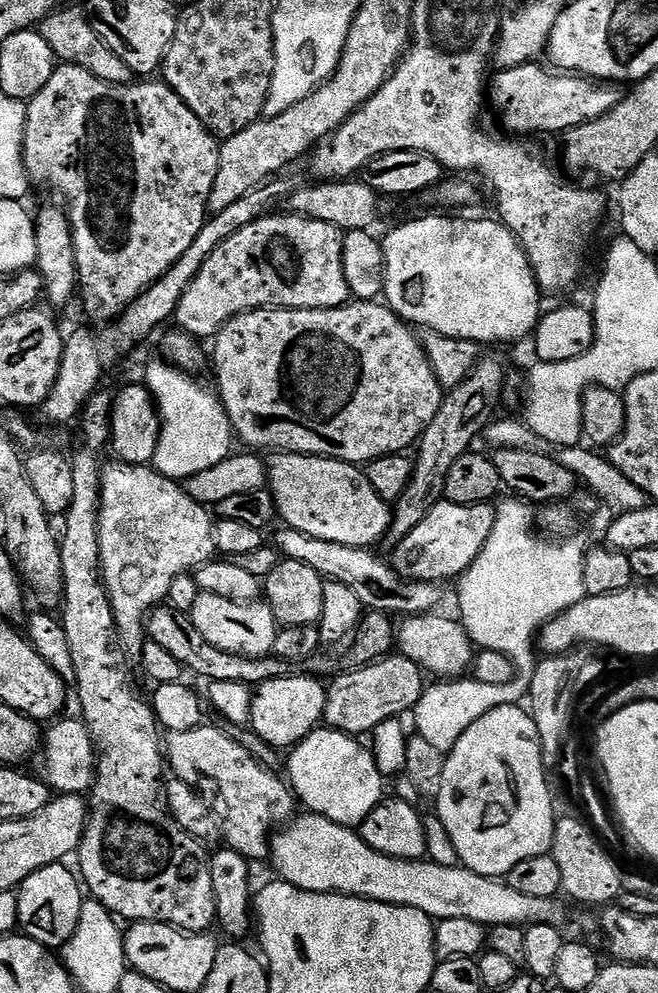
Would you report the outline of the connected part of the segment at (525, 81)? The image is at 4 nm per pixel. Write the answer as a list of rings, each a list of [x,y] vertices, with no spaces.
[[[533,62],[505,68],[497,71],[490,80],[490,104],[496,107],[500,120],[504,123],[505,133],[515,134],[520,138],[528,138],[531,132],[557,132],[563,134],[583,124],[594,122],[596,118],[602,118],[604,114],[610,114],[622,99],[622,92],[619,92],[617,85],[612,82],[597,82],[579,74],[565,74],[560,70],[553,70],[551,67],[543,68],[543,63]]]

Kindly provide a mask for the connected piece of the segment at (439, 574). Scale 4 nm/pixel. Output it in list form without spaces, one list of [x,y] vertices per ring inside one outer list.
[[[441,502],[402,538],[400,544],[391,549],[390,563],[394,571],[404,580],[418,582],[455,581],[464,575],[465,570],[478,558],[478,554],[486,546],[490,534],[494,530],[496,510],[491,503],[449,504]]]

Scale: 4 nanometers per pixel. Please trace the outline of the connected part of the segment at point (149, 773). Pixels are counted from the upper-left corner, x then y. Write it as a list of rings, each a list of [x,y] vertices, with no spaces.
[[[100,390],[84,405],[82,421],[84,420],[85,448],[78,449],[70,456],[74,470],[74,502],[63,517],[64,536],[62,532],[60,540],[64,599],[58,619],[64,626],[66,639],[70,642],[70,655],[74,658],[74,691],[80,699],[80,708],[84,711],[82,719],[96,741],[98,753],[96,781],[90,789],[88,825],[84,828],[84,837],[78,849],[78,876],[83,887],[92,891],[89,892],[91,899],[106,906],[106,910],[121,921],[148,920],[151,924],[171,924],[181,932],[204,934],[211,929],[208,928],[211,924],[217,923],[214,886],[210,878],[210,856],[204,845],[190,838],[190,834],[186,834],[186,830],[178,826],[176,819],[168,815],[168,805],[164,802],[166,744],[162,739],[162,729],[151,703],[145,697],[143,700],[132,685],[132,672],[128,669],[130,660],[120,647],[112,603],[100,571],[100,451],[109,447],[112,438],[113,403],[113,397],[108,397],[104,390]]]

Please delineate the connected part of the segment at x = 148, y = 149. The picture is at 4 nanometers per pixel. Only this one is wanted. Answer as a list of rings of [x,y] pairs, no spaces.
[[[61,63],[50,74],[50,82],[38,90],[33,100],[27,101],[28,113],[24,127],[24,169],[28,171],[28,179],[33,185],[48,184],[56,192],[64,195],[63,203],[66,205],[68,220],[72,223],[72,237],[74,238],[74,254],[76,255],[76,279],[78,281],[79,299],[84,299],[84,312],[92,320],[111,322],[129,308],[129,306],[147,290],[149,286],[158,282],[186,249],[198,238],[198,230],[202,230],[208,211],[210,190],[214,190],[214,178],[218,178],[218,158],[220,157],[220,144],[203,122],[191,112],[163,82],[157,84],[111,84],[102,82],[102,78],[94,78],[90,70],[82,70],[82,66]]]

